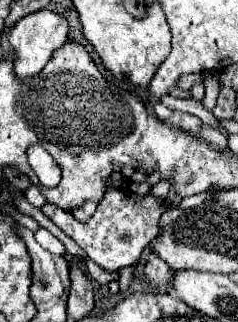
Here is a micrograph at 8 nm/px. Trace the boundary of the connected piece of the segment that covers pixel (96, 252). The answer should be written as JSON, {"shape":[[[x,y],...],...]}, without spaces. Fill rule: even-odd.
{"shape":[[[108,188],[104,192],[104,198],[100,200],[96,212],[92,214],[92,218],[88,222],[78,222],[72,216],[72,212],[56,208],[54,204],[46,204],[42,210],[56,226],[60,226],[88,254],[88,258],[92,262],[96,262],[106,272],[118,272],[126,266],[138,264],[144,248],[160,232],[158,220],[162,216],[162,212],[166,212],[166,208],[168,208],[166,200],[156,198],[152,194],[134,198],[132,194],[128,194],[124,190]]]}

